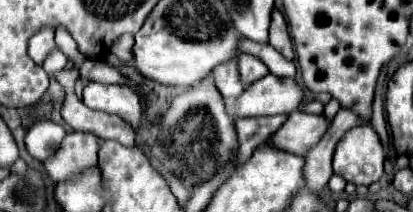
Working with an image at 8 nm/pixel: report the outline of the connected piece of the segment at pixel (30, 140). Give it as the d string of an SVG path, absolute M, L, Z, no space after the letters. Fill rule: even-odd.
M36 120L26 134L26 150L32 158L48 160L60 148L66 130L52 120Z

